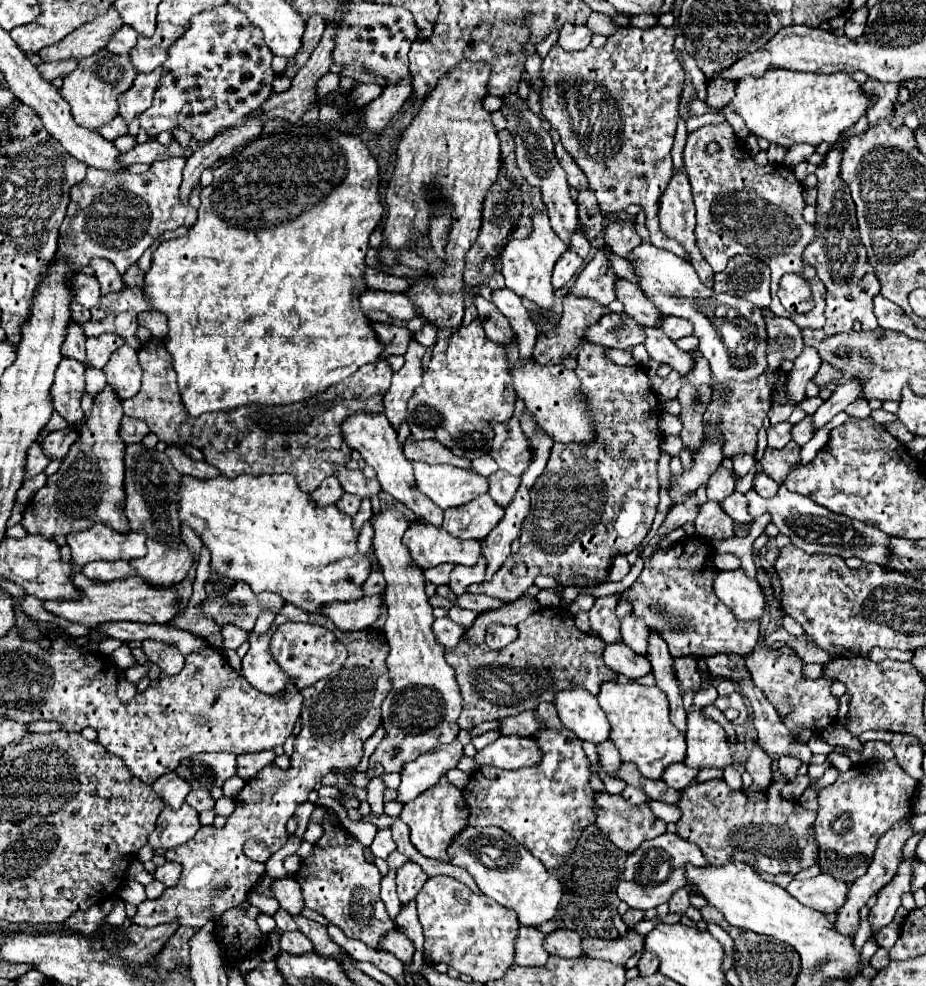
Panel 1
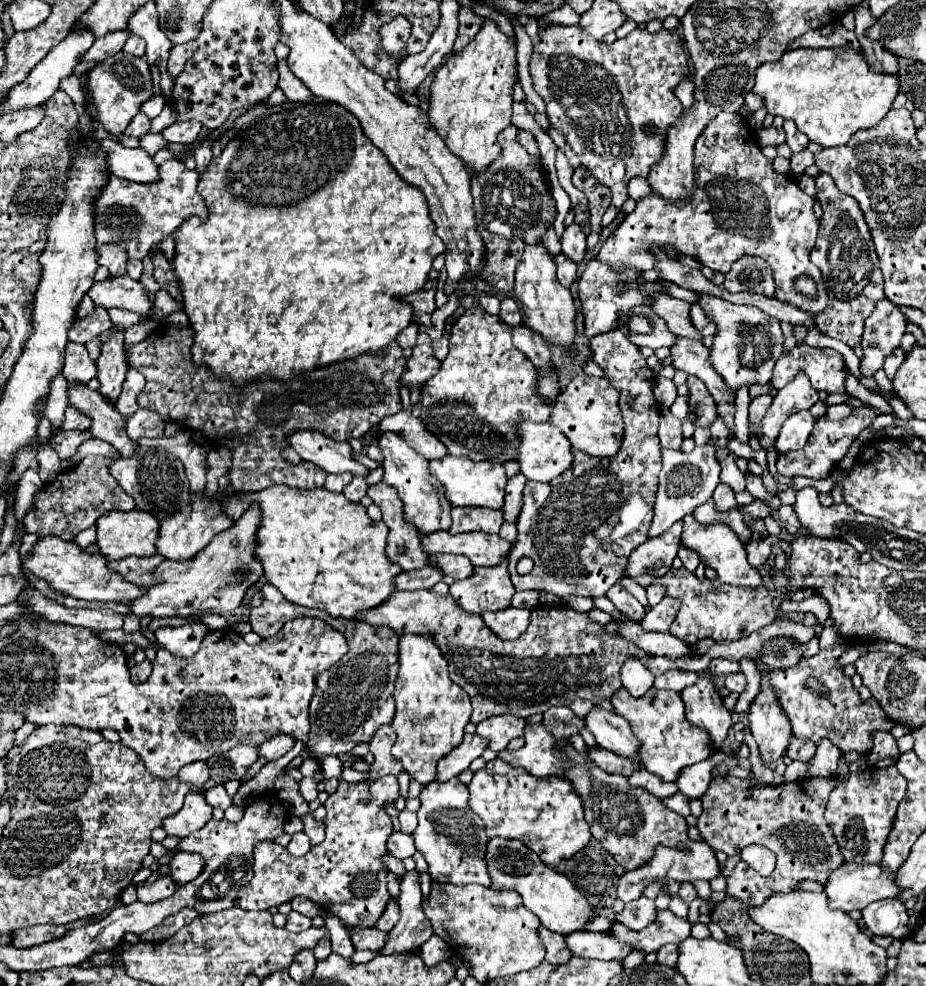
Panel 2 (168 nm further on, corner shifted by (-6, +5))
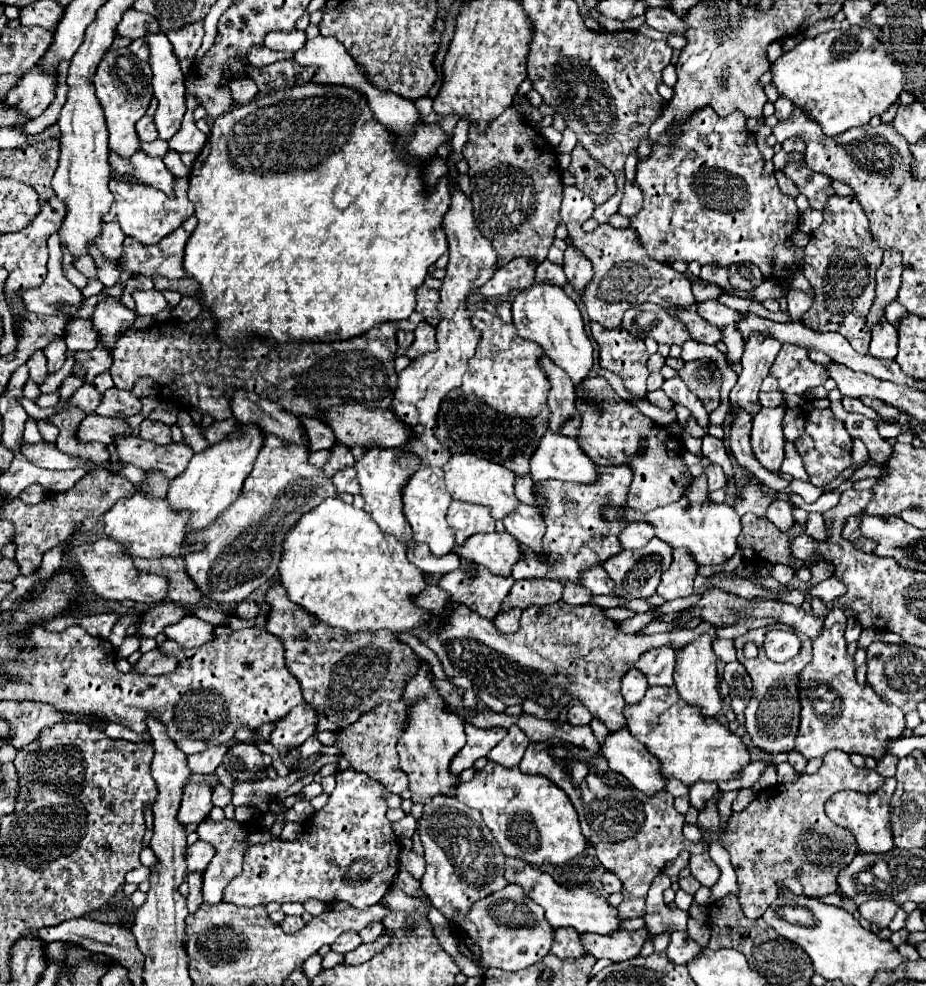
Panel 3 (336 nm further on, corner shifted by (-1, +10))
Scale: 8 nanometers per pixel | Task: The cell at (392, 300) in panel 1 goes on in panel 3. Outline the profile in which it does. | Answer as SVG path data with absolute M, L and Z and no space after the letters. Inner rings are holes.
M419 286L417 290L415 290L415 294L417 294L417 312L421 312L425 318L427 318L427 322L429 320L439 320L439 312L437 312L437 302L439 302L439 290L431 290L431 288L427 288L427 286Z

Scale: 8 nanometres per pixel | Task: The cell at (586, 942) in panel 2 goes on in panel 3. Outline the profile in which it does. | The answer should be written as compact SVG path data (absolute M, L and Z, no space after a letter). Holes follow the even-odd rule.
M615 930L613 934L581 934L581 946L595 958L609 958L613 962L623 962L635 958L647 940L647 930Z

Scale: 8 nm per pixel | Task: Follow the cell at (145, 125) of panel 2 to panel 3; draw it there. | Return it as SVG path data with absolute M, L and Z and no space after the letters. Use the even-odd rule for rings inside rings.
M143 116L137 126L137 136L139 140L145 140L145 142L153 142L157 138L157 130L155 130L155 124L153 124L153 116Z

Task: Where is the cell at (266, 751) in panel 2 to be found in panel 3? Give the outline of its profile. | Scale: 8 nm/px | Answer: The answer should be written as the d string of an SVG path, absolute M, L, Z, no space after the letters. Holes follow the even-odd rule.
M303 702L301 706L295 706L285 718L281 718L281 722L275 722L269 742L279 752L293 750L301 746L311 734L315 734L315 722L315 710Z

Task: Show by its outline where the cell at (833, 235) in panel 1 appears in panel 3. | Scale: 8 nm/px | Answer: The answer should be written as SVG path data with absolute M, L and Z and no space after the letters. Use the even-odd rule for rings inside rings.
M829 196L823 216L823 224L811 234L811 242L805 246L803 274L815 288L815 300L803 316L803 324L819 332L839 332L857 352L867 354L871 334L865 332L865 314L875 298L875 272L883 252L871 238L867 216L853 196ZM849 248L857 252L857 258L843 256Z

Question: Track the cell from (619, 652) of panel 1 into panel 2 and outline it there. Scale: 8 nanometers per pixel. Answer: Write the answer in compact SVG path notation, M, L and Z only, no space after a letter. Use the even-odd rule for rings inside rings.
M628 659L620 671L622 687L632 695L632 697L642 697L654 683L654 675L638 663L638 659Z

